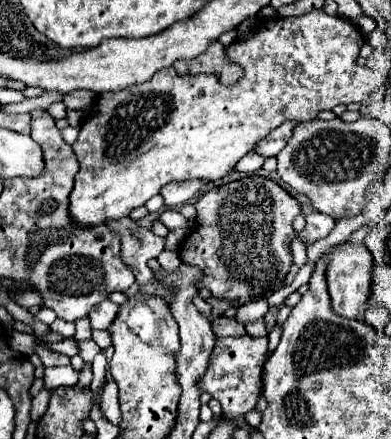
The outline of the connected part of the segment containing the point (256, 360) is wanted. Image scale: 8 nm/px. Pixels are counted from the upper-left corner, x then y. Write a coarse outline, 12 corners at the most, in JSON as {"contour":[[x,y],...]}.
{"contour":[[221,337],[199,391],[225,417],[255,409],[267,337]]}

